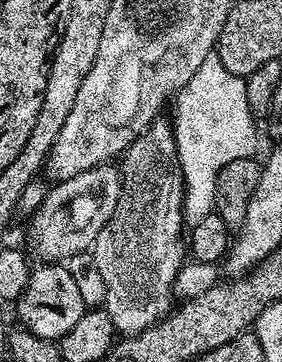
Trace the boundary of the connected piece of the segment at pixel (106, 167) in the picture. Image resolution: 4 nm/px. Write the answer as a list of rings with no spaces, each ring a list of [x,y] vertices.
[[[111,162],[86,169],[86,173],[78,173],[78,177],[53,182],[41,207],[34,212],[28,223],[28,243],[33,251],[31,254],[36,254],[44,263],[60,263],[89,250],[96,242],[98,233],[102,233],[106,221],[110,221],[120,200],[121,190],[120,168]]]

